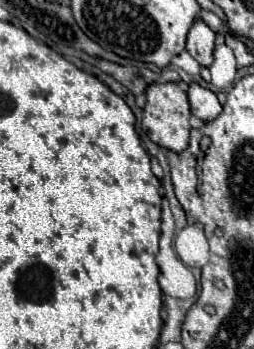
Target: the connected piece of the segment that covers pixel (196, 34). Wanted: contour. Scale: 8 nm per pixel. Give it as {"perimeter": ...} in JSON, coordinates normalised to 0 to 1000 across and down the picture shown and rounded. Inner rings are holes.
{"perimeter":[[[768,60],[736,100],[736,152],[776,169],[791,192],[823,192],[839,181],[839,140],[846,95],[799,60]]]}

